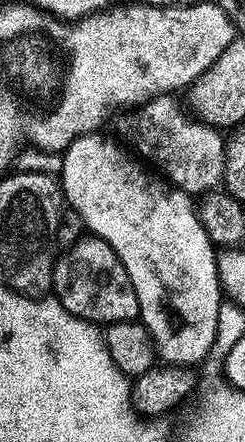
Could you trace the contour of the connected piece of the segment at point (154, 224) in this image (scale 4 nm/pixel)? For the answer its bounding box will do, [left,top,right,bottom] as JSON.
[59,131,223,367]

